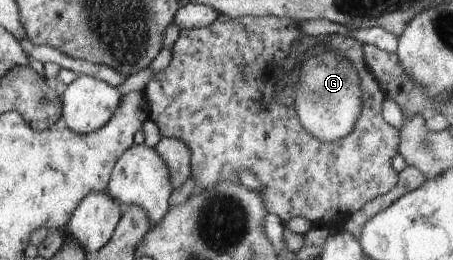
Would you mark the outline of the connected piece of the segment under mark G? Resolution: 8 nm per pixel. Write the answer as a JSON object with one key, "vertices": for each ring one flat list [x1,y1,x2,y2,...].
{"vertices":[[326,52,304,59,304,64,299,71,295,111,301,125,311,135,325,143,349,135,362,106,359,76,352,63,338,54]]}

